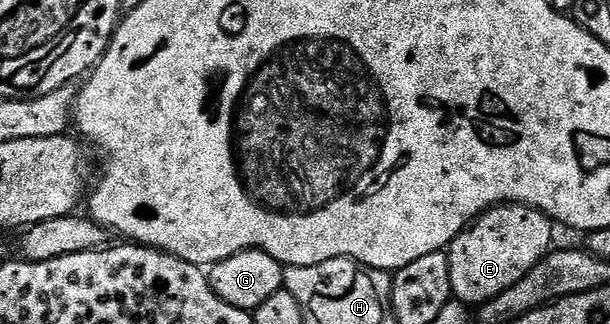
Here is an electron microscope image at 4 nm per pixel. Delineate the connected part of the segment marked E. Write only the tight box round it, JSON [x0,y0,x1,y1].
[446,204,553,308]

